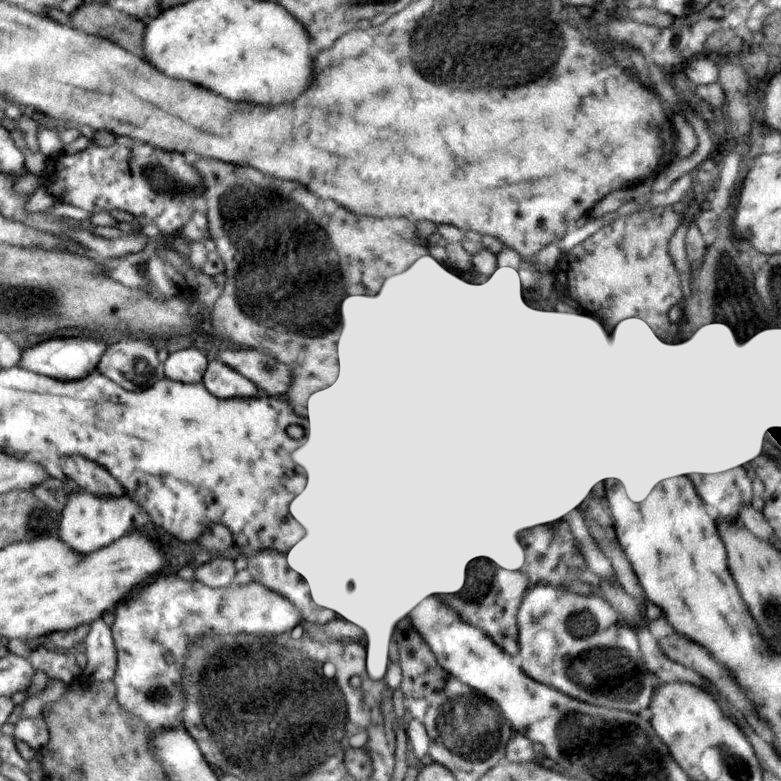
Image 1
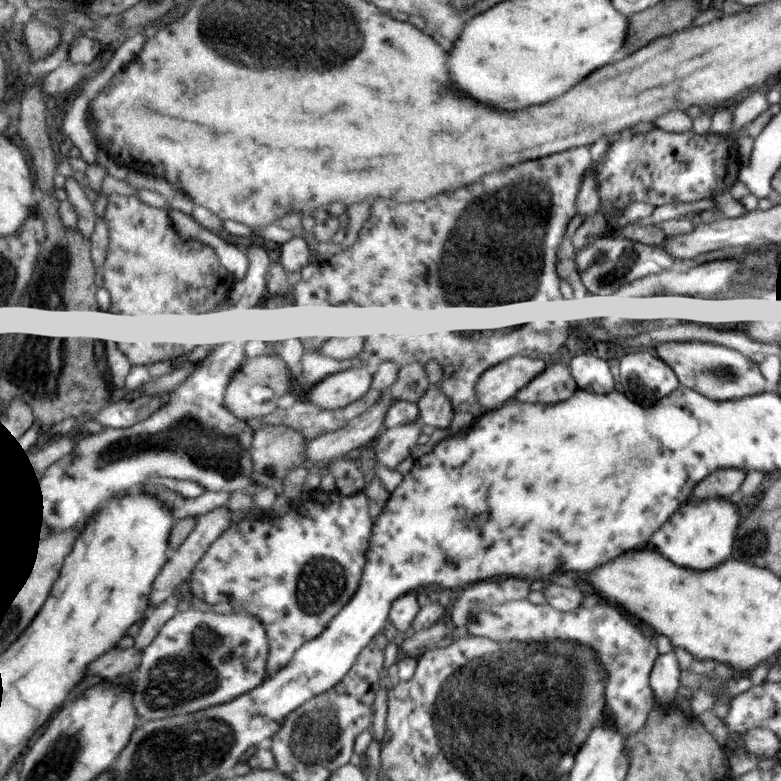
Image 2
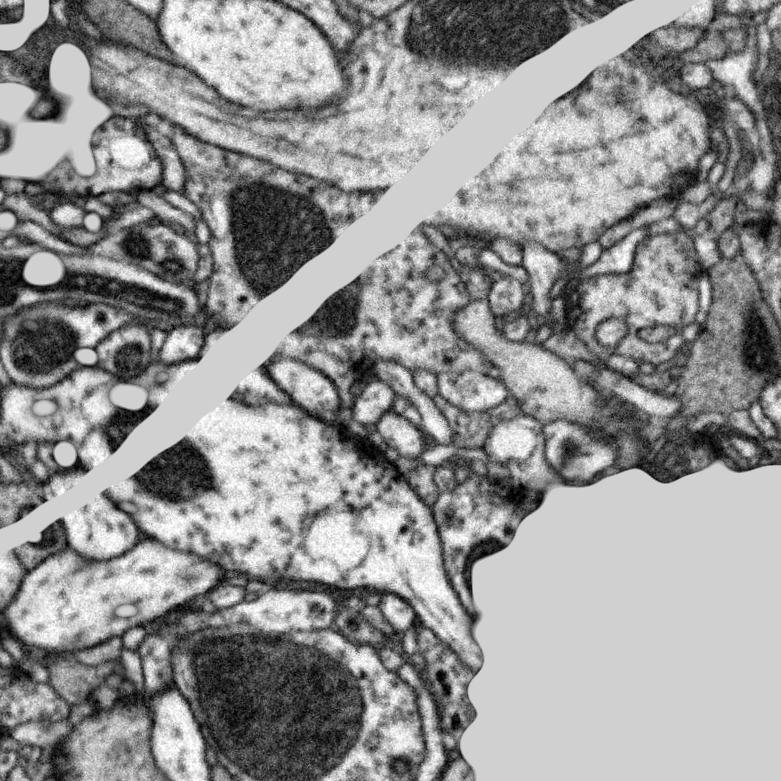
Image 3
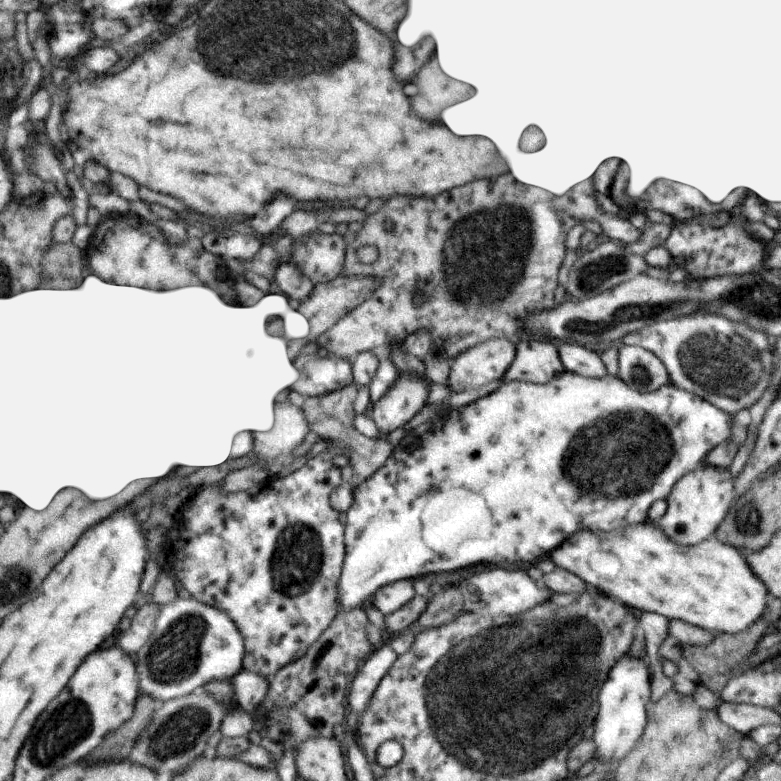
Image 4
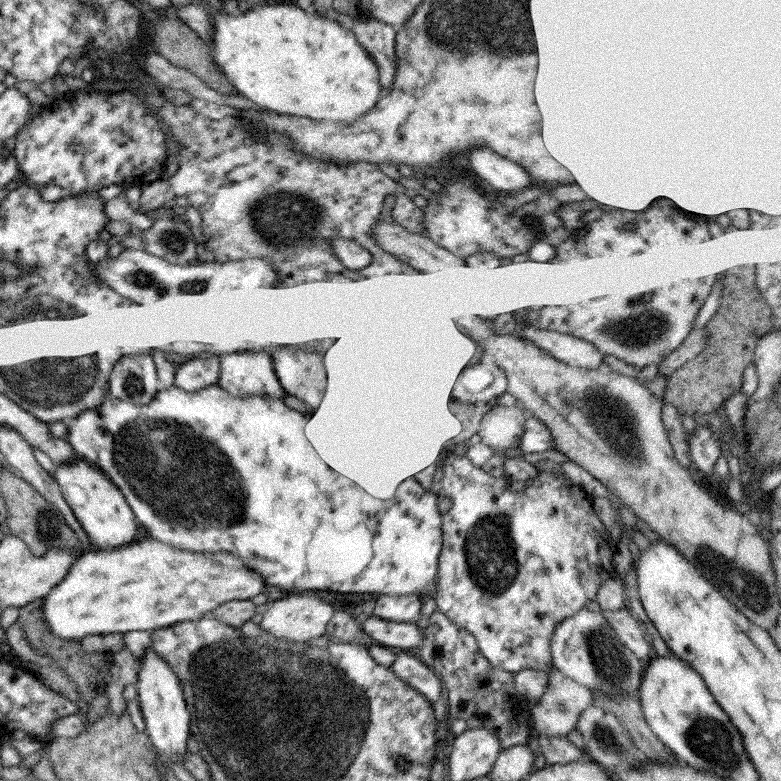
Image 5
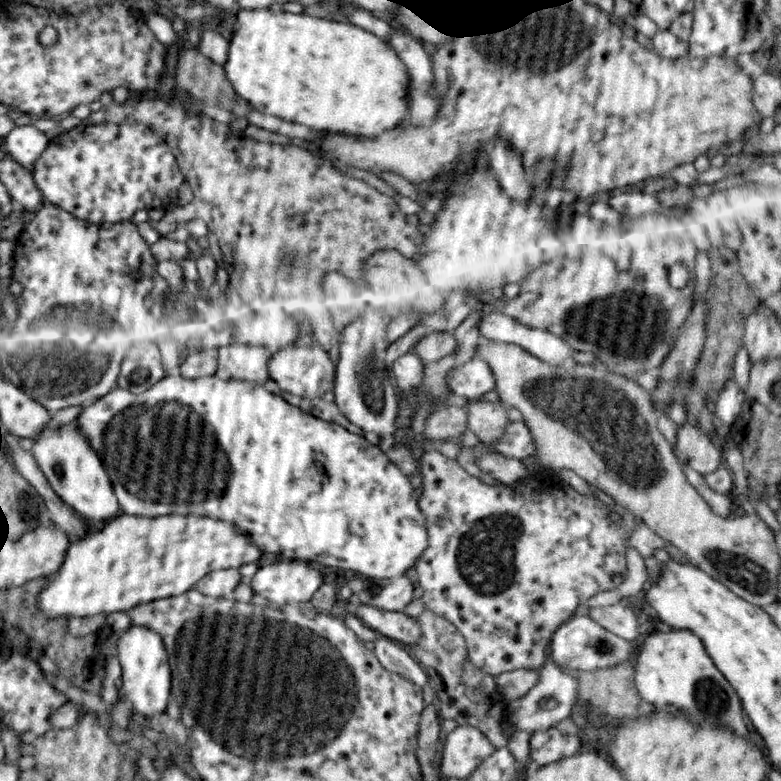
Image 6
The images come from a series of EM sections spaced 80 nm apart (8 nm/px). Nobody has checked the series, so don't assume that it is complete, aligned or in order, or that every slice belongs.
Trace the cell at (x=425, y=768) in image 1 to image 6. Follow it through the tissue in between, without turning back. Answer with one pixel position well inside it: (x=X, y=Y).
(x=465, y=748)

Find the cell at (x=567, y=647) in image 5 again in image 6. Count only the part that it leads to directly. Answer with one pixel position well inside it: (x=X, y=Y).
(x=579, y=645)

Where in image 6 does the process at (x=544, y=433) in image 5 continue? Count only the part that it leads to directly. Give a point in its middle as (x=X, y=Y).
(x=515, y=443)

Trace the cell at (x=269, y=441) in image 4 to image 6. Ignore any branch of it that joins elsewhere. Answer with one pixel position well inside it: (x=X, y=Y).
(x=484, y=418)

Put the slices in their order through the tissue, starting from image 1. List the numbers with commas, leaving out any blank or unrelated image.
1, 2, 3, 4, 5, 6

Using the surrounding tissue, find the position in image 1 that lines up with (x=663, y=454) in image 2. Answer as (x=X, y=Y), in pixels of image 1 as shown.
(x=128, y=436)

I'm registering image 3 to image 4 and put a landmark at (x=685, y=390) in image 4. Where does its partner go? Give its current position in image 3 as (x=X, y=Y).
(x=83, y=375)

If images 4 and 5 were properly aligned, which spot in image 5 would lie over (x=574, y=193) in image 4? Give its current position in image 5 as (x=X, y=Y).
(x=203, y=171)

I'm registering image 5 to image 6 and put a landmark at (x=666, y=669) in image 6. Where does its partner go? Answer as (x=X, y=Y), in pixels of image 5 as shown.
(x=669, y=693)

